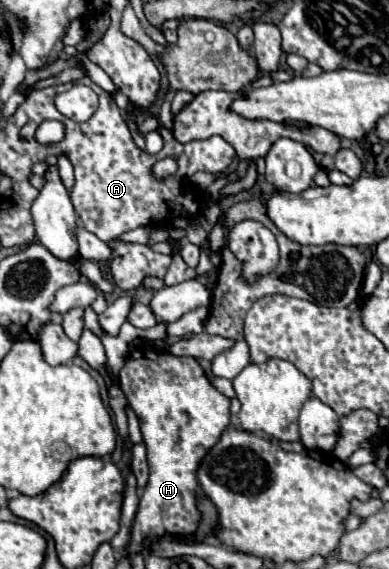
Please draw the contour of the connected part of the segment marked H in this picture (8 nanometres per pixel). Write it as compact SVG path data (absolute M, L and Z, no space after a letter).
M136 348L120 370L120 386L140 420L142 438L148 450L150 478L142 490L138 514L132 526L132 552L144 550L144 536L182 534L196 530L200 514L196 508L196 468L206 452L218 442L230 424L230 400L206 378L204 368L192 356L174 356Z

